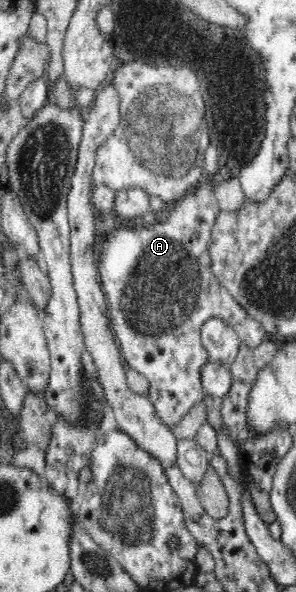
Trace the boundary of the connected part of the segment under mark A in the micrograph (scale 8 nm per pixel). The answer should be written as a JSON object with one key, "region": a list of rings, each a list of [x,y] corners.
{"region":[[[209,144],[205,150],[204,170],[210,178],[206,178],[204,184],[200,184],[200,188],[184,197],[174,207],[174,210],[170,211],[170,216],[164,222],[156,222],[153,225],[145,227],[135,227],[131,224],[120,224],[109,235],[107,240],[102,244],[102,250],[100,250],[100,256],[98,256],[97,271],[99,272],[99,280],[101,281],[101,289],[106,297],[109,322],[112,322],[112,330],[114,330],[114,336],[116,336],[117,344],[121,351],[121,356],[124,359],[124,363],[134,370],[138,371],[142,376],[148,379],[150,385],[150,392],[148,394],[149,401],[154,407],[154,415],[157,416],[158,421],[164,425],[164,427],[174,430],[180,420],[192,409],[194,404],[198,401],[203,401],[204,393],[201,386],[200,368],[210,360],[208,351],[204,348],[203,341],[201,340],[201,328],[208,319],[220,318],[226,322],[232,324],[230,318],[234,318],[234,326],[244,322],[246,311],[242,310],[242,305],[234,301],[233,296],[229,293],[227,288],[216,278],[216,275],[212,272],[211,258],[208,252],[208,244],[210,241],[211,232],[220,214],[217,206],[216,196],[214,195],[214,186],[212,186],[212,176],[218,172],[218,151],[214,144]]]}

